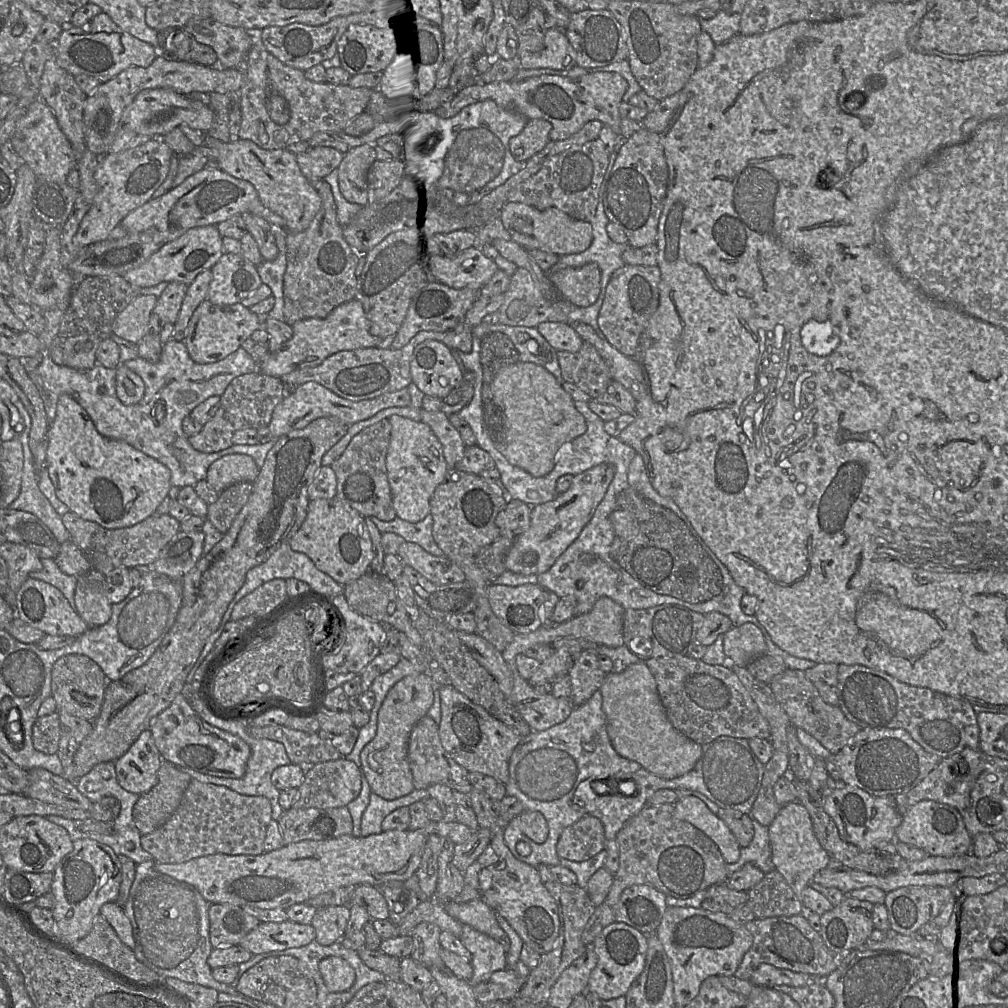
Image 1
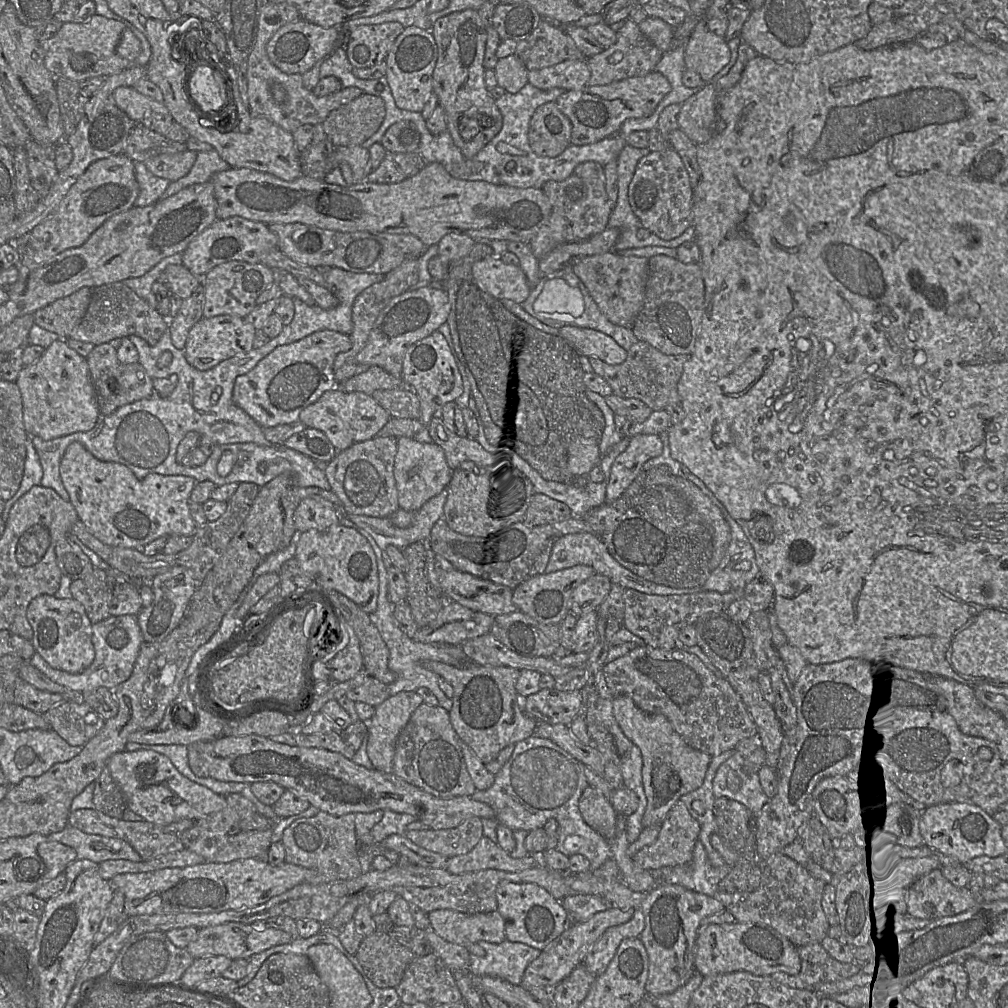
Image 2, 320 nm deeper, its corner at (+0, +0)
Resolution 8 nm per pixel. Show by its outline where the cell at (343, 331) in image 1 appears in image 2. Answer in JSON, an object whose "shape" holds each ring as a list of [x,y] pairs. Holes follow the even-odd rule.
{"shape":[[[334,330],[316,331],[293,343],[278,346],[253,369],[236,378],[232,400],[262,428],[295,422],[299,420],[304,408],[315,403],[325,392],[337,387],[333,369],[334,360],[337,354],[348,351],[351,347],[350,335]]]}

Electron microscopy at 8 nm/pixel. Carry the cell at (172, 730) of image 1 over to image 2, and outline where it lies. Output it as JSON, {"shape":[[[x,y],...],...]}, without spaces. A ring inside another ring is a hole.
{"shape":[[[256,734],[220,736],[203,742],[202,760],[209,777],[226,782],[272,781],[299,795],[333,816],[391,810],[416,816],[433,830],[457,827],[465,819],[495,819],[494,810],[469,796],[438,798],[392,773],[367,769],[338,752],[323,748],[290,746]]]}

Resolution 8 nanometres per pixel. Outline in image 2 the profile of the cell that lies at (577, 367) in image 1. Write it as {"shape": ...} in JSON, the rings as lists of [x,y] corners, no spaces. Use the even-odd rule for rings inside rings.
{"shape":[[[639,341],[627,351],[627,357],[621,364],[609,365],[597,358],[589,358],[589,362],[593,372],[610,385],[614,395],[641,400],[653,411],[658,411],[668,405],[680,405],[677,385],[689,358],[687,354],[663,354],[647,342]]]}

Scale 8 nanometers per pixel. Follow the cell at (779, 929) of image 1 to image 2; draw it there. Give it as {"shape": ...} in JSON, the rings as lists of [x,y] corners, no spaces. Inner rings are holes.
{"shape":[[[819,942],[796,947],[801,969],[795,975],[775,972],[770,975],[777,982],[791,988],[810,989],[818,983],[849,978],[861,969],[861,962],[843,963],[834,959]]]}

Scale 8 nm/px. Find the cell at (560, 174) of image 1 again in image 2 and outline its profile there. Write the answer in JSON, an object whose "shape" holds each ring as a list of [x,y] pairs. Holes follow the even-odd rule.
{"shape":[[[593,161],[579,164],[563,181],[548,181],[541,189],[551,204],[548,223],[529,241],[532,253],[541,260],[557,247],[587,240],[604,231],[611,214],[603,167]]]}

